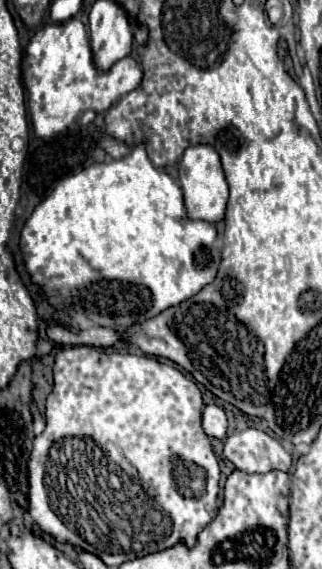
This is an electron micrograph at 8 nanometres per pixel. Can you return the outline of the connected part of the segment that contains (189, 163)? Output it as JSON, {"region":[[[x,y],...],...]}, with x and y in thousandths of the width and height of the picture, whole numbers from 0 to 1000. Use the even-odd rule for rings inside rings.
{"region":[[[602,255],[584,258],[559,283],[559,325],[571,336],[571,364],[590,385],[634,385],[671,392],[696,385],[702,353],[708,353],[708,322],[683,290],[683,276],[658,255]]]}

